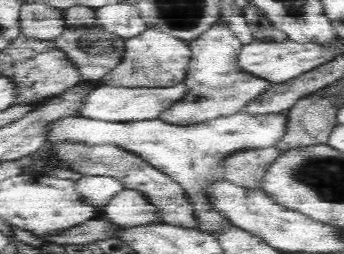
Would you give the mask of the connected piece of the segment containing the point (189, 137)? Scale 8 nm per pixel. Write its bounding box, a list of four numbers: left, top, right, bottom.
[48,110,292,238]

